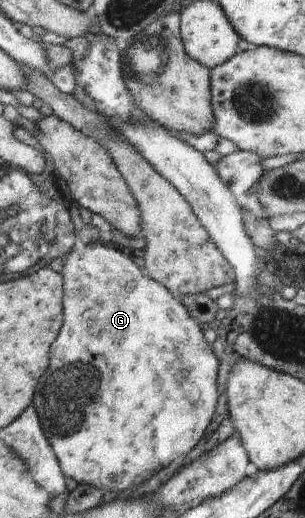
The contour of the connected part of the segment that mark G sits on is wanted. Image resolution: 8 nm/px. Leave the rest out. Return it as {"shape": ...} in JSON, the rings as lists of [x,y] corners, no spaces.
{"shape":[[[98,242],[86,246],[85,252],[81,255],[76,251],[71,251],[64,258],[63,267],[61,275],[65,297],[62,297],[61,331],[59,331],[59,337],[53,341],[53,347],[49,353],[49,369],[45,371],[45,375],[41,375],[37,383],[33,407],[37,409],[45,437],[49,445],[53,447],[64,475],[75,479],[77,483],[93,485],[105,491],[125,491],[151,479],[159,469],[171,465],[177,457],[187,455],[205,435],[205,429],[211,423],[217,397],[219,397],[217,389],[219,360],[214,356],[212,347],[205,341],[200,325],[185,309],[181,301],[173,297],[164,285],[157,283],[153,278],[143,277],[142,268],[139,268],[133,260],[119,250],[119,246]]]}

